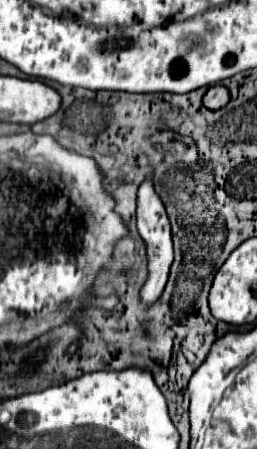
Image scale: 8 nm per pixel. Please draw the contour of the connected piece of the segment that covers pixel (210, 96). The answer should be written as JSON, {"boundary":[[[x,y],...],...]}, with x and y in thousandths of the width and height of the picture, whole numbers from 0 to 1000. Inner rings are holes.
{"boundary":[[[840,189],[840,194],[817,194],[809,203],[802,203],[802,212],[794,212],[794,238],[802,243],[864,243],[879,229],[887,229],[887,220],[895,220],[895,207],[887,207],[887,198],[879,194],[864,194],[864,189]]]}

